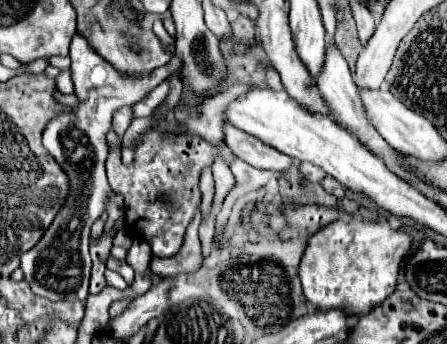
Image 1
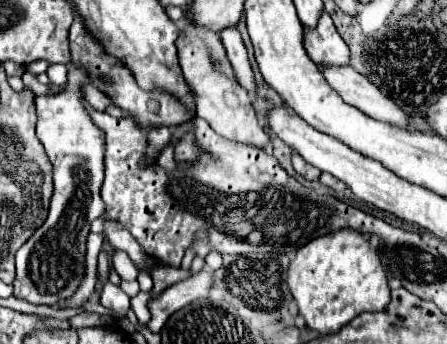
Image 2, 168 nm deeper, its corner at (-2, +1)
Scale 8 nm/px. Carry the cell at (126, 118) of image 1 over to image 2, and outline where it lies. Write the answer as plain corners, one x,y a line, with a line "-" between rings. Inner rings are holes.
84,85
84,99
98,111
106,111
106,107
110,107
112,103
106,99
106,95
102,95
102,91
98,91
94,85

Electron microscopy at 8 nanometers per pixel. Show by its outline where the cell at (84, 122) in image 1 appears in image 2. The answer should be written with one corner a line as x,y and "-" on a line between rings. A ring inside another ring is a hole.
68,65
68,83
62,93
52,99
36,97
36,135
44,145
54,167
54,193
50,213
32,239
16,253
14,297
28,303
58,303
74,295
84,277
86,237
90,223
104,213
100,187
104,181
104,133
92,123
82,107
80,85
88,83
88,73
76,65

